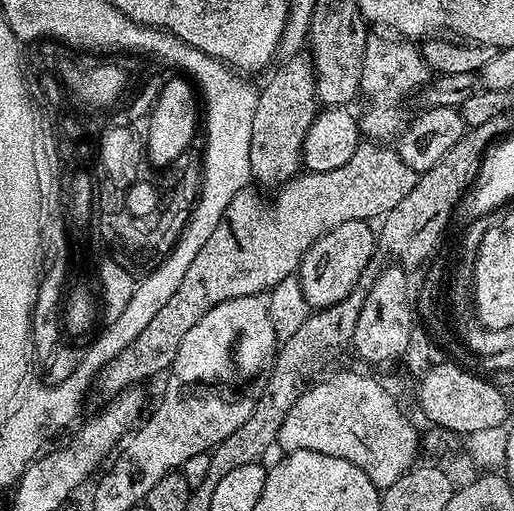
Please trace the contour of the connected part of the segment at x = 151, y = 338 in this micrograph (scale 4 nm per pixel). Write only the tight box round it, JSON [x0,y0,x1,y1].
[95,140,418,400]

